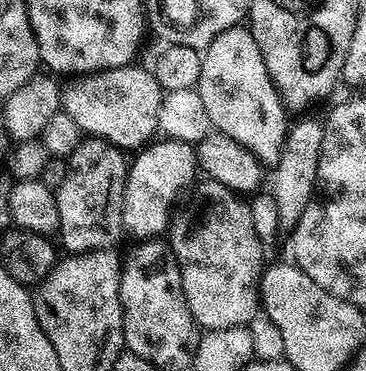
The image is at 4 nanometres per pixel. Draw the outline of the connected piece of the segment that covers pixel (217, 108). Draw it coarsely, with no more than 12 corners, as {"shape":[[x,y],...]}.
{"shape":[[247,25],[204,47],[213,131],[278,164],[290,119]]}

